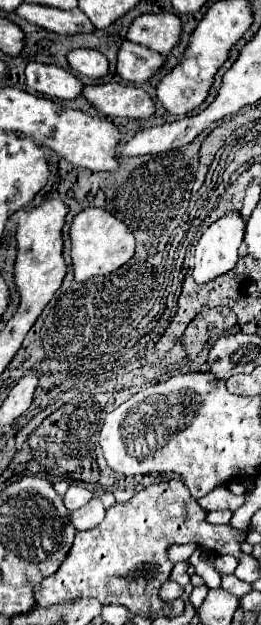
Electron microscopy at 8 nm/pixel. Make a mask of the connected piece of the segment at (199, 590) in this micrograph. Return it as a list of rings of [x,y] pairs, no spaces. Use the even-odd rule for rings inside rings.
[[[203,583],[203,585],[195,585],[195,589],[193,589],[193,593],[189,595],[189,601],[193,603],[193,607],[195,609],[199,609],[199,605],[203,603],[203,599],[205,599],[205,595],[209,593],[209,587]]]

